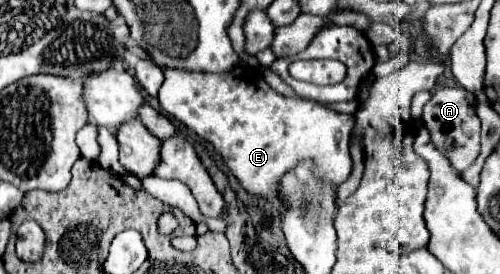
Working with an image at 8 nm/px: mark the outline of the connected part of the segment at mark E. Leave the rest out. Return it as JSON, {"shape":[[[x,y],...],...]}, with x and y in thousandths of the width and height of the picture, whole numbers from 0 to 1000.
{"shape":[[[490,234],[470,241],[450,270],[414,270],[414,263],[346,263],[330,255],[330,299],[318,328],[318,380],[322,394],[342,416],[354,445],[374,460],[410,518],[426,526],[434,562],[446,577],[450,606],[474,650],[474,664],[502,708],[526,730],[542,730],[546,715],[558,730],[558,781],[574,752],[570,723],[562,723],[562,657],[574,628],[590,620],[594,599],[622,584],[622,628],[630,650],[666,672],[674,686],[690,664],[702,635],[706,591],[698,562],[694,511],[702,504],[702,474],[710,460],[710,431],[702,416],[678,416],[658,394],[646,394],[622,365],[598,358],[570,358],[558,350],[526,285],[522,255],[498,248]]]}

